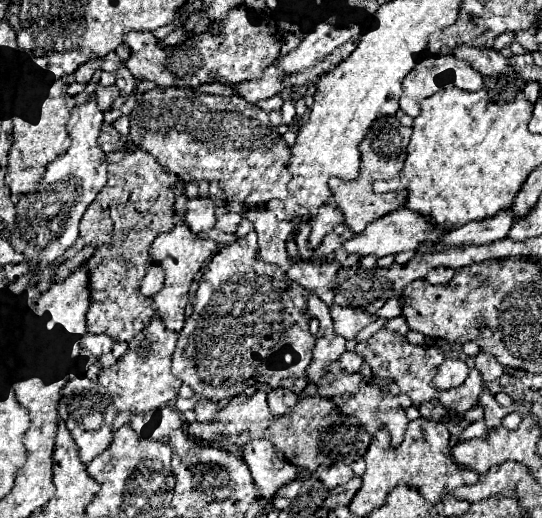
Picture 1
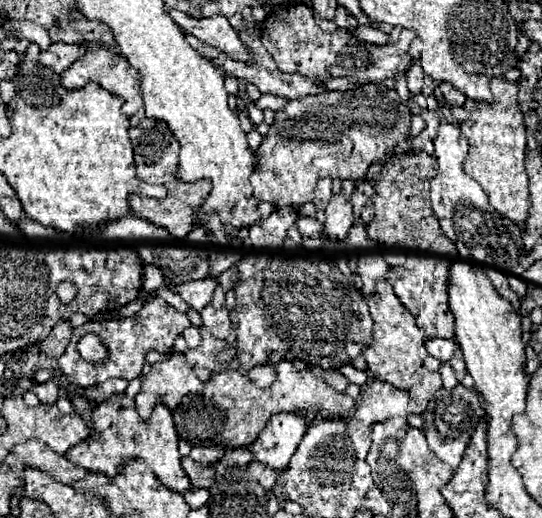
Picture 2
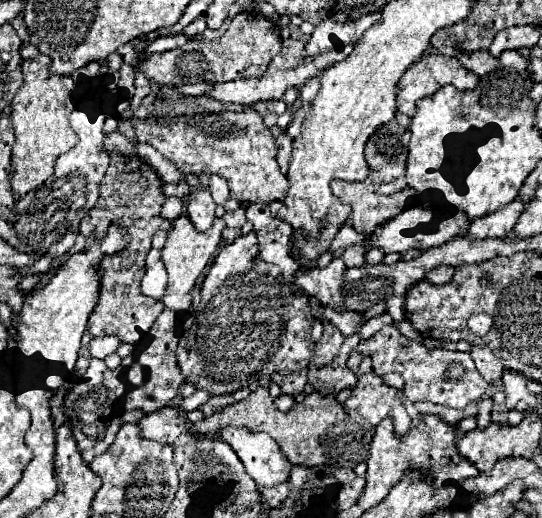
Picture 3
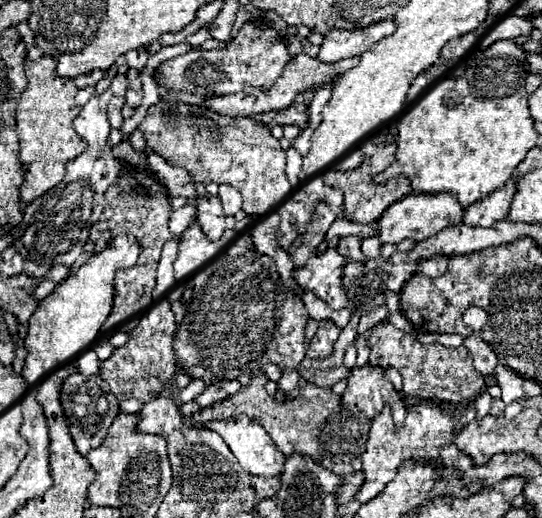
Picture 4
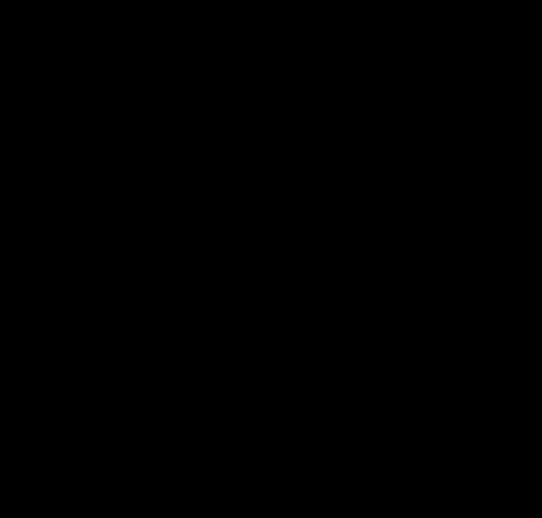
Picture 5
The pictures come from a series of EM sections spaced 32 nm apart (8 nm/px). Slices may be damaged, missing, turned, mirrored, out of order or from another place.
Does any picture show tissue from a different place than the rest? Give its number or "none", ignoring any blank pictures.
none

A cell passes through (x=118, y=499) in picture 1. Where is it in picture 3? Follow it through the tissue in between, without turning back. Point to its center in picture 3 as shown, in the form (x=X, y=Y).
(x=139, y=480)

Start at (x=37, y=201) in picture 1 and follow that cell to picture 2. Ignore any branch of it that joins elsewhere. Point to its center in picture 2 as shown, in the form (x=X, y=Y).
(x=490, y=247)

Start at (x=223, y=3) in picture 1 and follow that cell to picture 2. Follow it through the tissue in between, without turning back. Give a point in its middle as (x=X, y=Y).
(x=323, y=3)

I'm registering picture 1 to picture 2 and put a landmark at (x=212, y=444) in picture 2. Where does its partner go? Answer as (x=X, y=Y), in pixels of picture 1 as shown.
(x=332, y=465)

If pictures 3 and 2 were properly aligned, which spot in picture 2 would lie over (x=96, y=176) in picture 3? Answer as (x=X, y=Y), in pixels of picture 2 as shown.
(x=441, y=205)

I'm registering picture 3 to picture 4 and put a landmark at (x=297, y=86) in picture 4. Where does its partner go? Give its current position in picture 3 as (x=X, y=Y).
(x=288, y=76)

